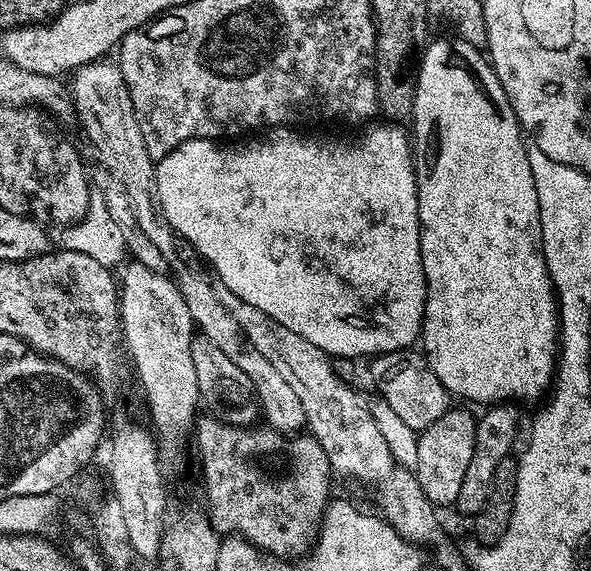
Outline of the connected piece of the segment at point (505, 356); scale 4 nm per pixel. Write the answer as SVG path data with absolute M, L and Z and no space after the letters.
M458 37L432 38L428 42L417 64L414 123L413 162L415 184L419 190L419 244L421 265L427 282L421 350L427 356L427 364L433 369L433 373L437 373L441 385L445 385L445 389L458 398L460 395L475 403L491 403L487 405L502 404L499 403L502 399L542 400L550 392L555 378L555 361L559 350L559 304L555 301L555 286L551 283L549 269L545 265L541 241L541 209L537 205L537 185L533 181L533 169L529 169L525 132L519 125L513 105L497 73L492 69L488 56L480 48Z

